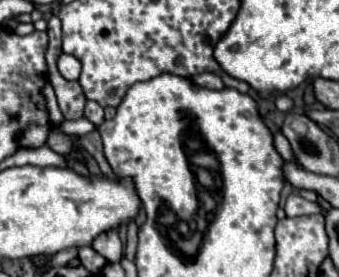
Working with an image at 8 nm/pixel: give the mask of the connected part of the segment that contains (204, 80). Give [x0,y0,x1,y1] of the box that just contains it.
[190,73,224,89]

